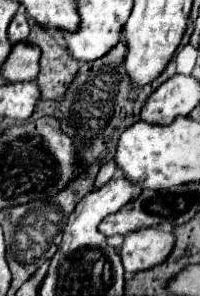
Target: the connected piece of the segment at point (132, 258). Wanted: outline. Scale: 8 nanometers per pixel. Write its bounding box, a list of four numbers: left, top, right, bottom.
[119,229,175,273]

